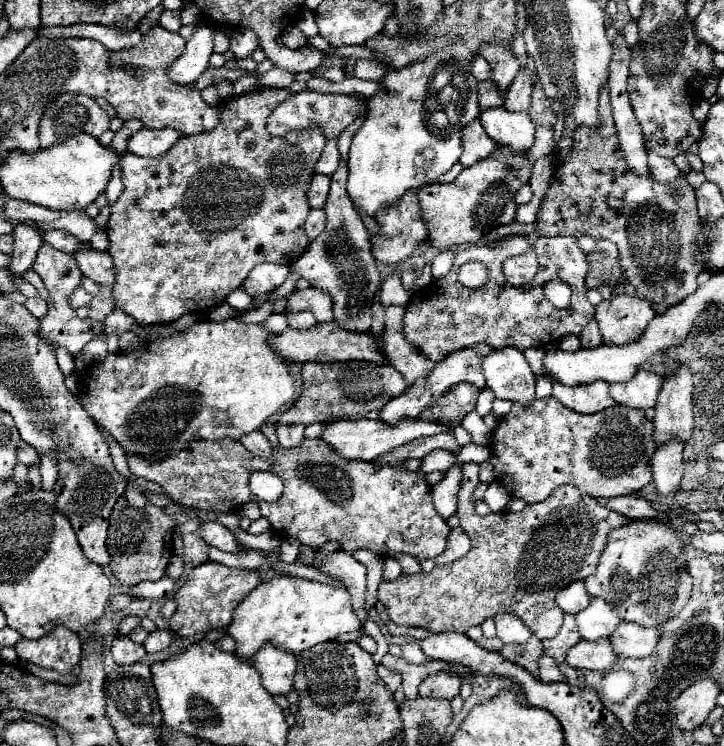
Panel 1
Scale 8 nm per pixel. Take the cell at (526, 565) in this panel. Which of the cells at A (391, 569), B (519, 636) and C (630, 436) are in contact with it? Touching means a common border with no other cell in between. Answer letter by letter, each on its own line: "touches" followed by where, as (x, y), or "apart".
A: touches (393, 579)
B: touches (518, 618)
C: touches (575, 487)

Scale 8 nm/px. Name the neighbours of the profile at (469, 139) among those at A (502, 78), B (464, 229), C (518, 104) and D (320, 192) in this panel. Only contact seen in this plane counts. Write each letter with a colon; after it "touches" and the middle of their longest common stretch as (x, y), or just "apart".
A: apart
B: touches (483, 160)
C: apart
D: apart

